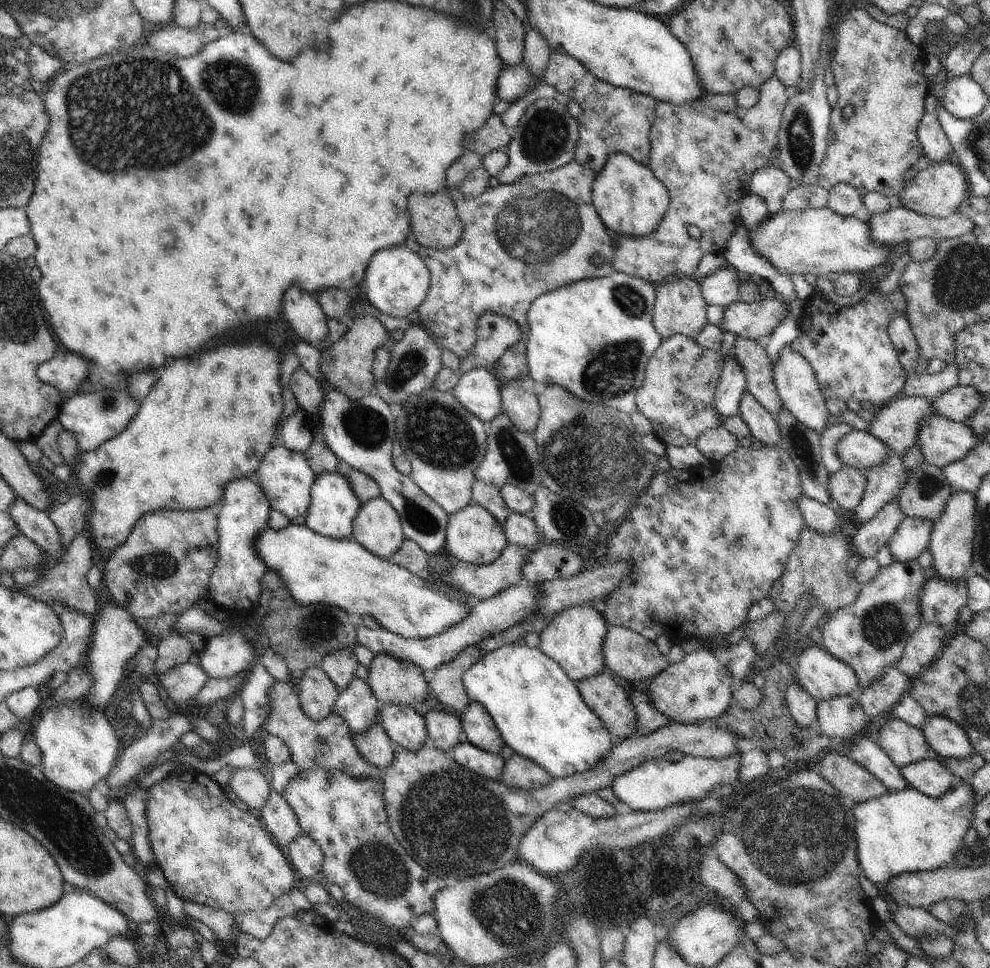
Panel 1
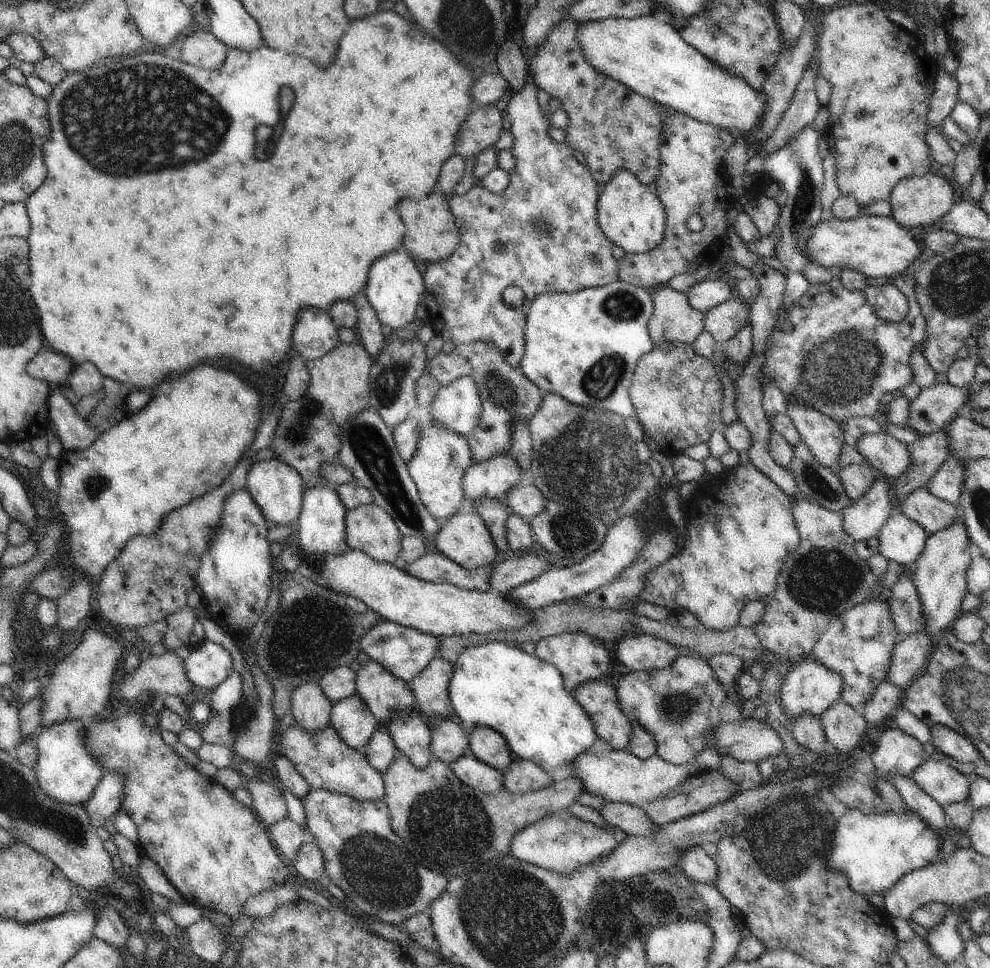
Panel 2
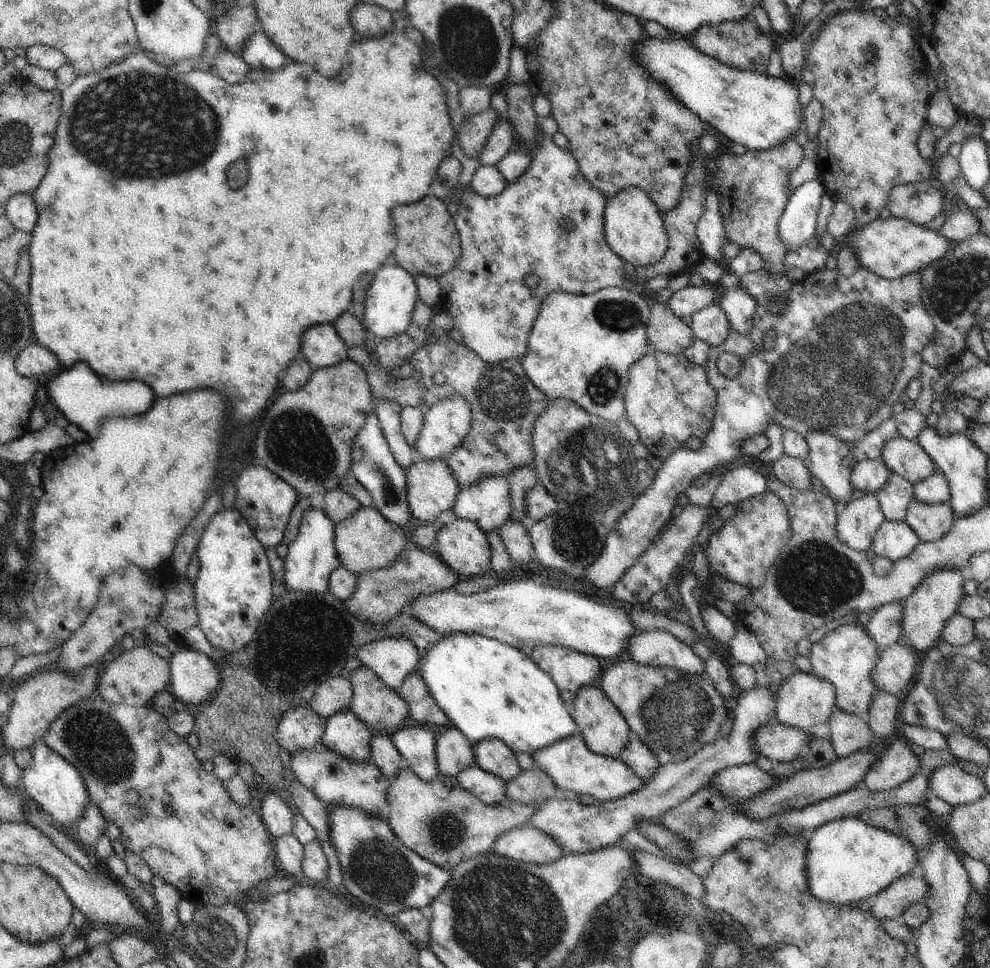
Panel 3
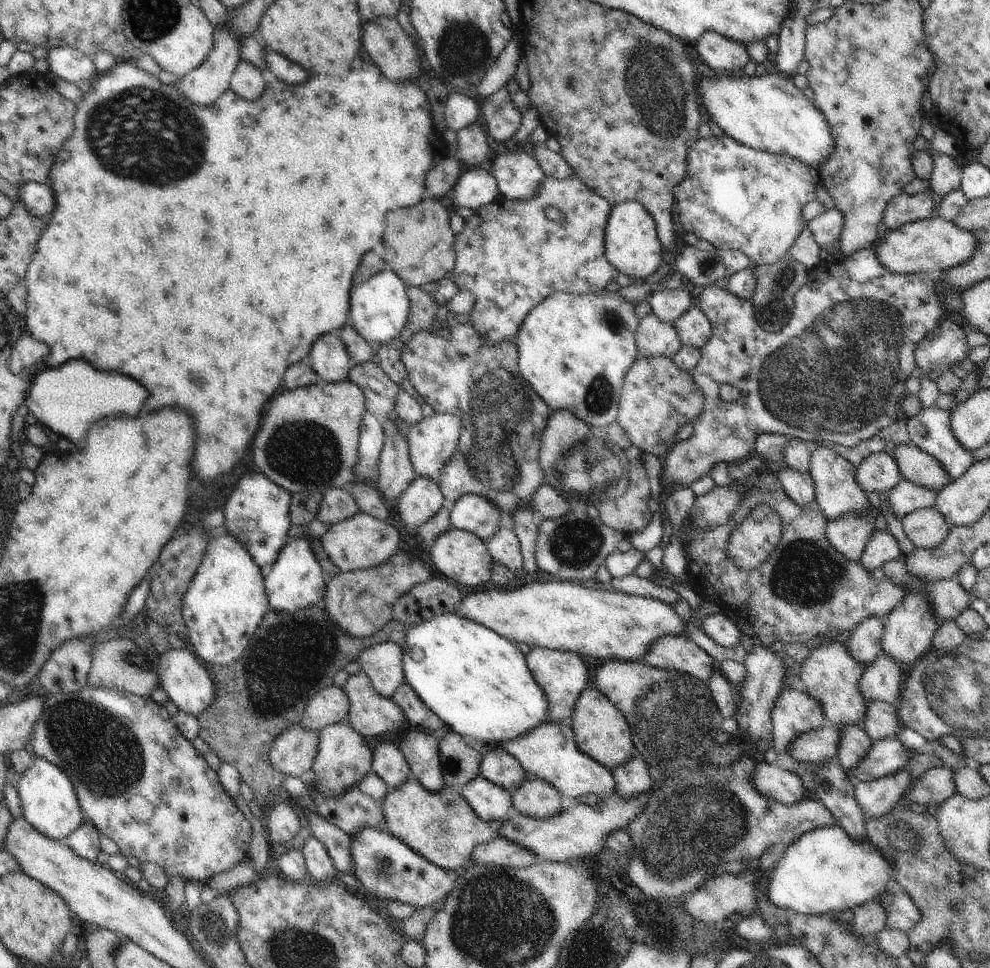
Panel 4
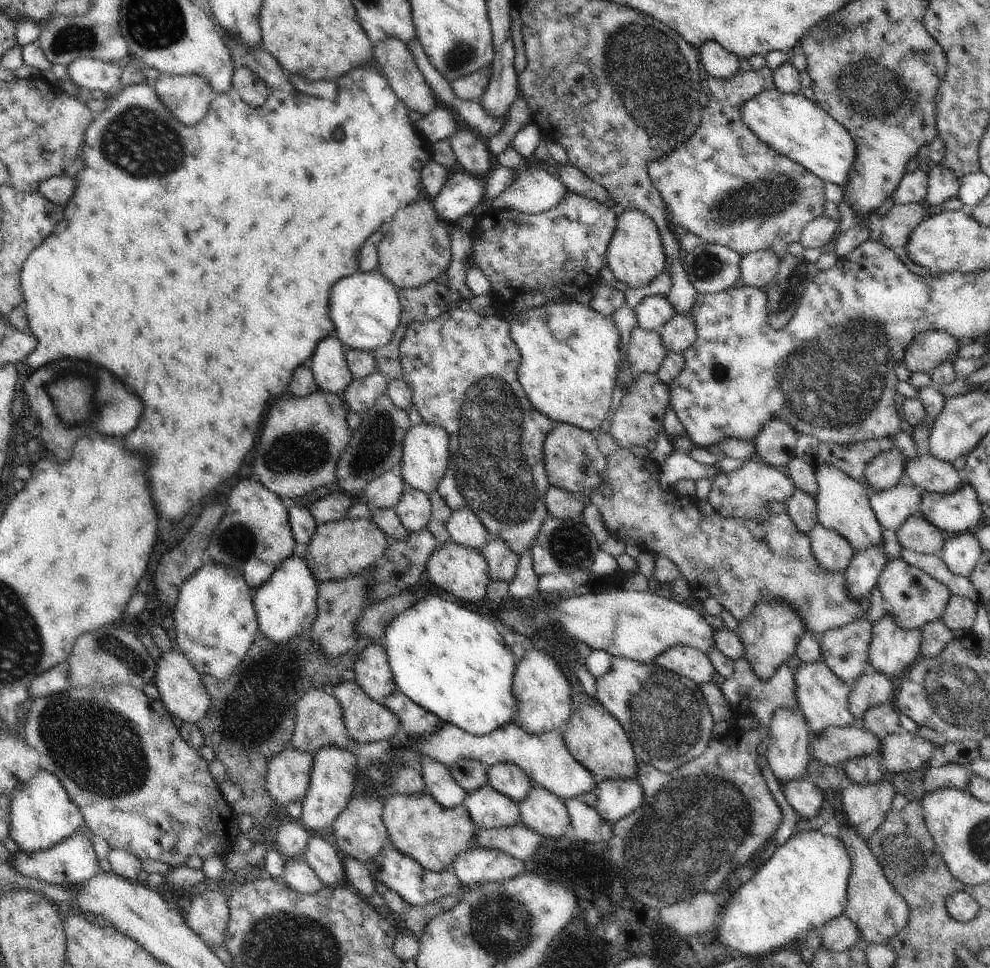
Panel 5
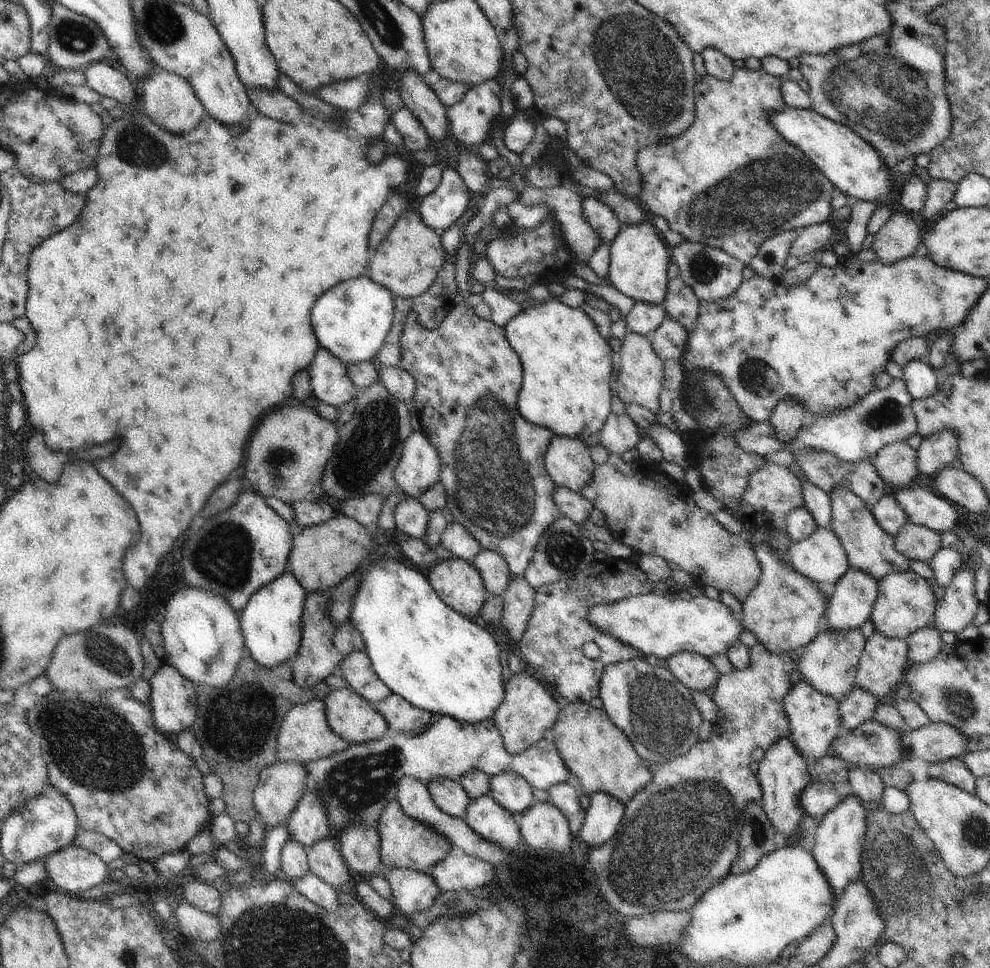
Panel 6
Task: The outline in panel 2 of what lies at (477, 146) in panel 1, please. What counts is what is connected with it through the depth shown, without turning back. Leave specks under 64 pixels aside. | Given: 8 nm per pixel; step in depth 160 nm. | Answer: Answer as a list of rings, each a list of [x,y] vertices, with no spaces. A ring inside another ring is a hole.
[[[495,104],[475,108],[460,126],[456,138],[456,155],[462,155],[465,160],[476,157],[498,142],[505,126],[506,119]]]

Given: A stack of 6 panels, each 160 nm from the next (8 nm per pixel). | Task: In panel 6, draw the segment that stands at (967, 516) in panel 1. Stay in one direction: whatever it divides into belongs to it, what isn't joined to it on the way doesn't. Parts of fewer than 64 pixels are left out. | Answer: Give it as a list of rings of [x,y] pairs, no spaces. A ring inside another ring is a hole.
[[[874,630],[866,639],[855,676],[855,686],[867,690],[883,701],[890,700],[892,691],[901,685],[907,667],[911,663],[908,649],[905,639],[888,638]]]

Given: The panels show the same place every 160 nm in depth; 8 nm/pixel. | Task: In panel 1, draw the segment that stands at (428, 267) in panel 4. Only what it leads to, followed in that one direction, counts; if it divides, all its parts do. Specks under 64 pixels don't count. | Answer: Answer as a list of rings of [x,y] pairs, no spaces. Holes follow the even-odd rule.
[[[447,192],[440,194],[410,194],[408,198],[410,212],[412,212],[412,232],[416,242],[422,247],[431,249],[449,249],[460,242],[463,235],[463,222],[458,216],[454,202]]]

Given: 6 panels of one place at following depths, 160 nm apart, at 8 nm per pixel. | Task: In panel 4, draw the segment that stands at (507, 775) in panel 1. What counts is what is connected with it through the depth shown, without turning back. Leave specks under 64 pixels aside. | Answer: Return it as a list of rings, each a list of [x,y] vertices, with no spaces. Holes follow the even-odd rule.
[[[535,776],[535,778],[527,779],[520,785],[512,794],[512,810],[515,813],[520,813],[528,817],[543,819],[550,818],[558,813],[561,813],[562,808],[562,795],[558,789],[555,789],[549,782],[542,780]]]

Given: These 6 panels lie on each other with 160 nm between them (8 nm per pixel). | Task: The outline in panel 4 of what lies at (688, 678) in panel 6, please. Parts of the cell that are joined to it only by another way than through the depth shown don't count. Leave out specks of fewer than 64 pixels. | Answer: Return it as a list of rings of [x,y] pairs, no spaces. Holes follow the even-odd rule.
[[[666,635],[650,643],[642,658],[646,664],[681,673],[688,673],[708,682],[715,671],[713,658],[684,635]]]

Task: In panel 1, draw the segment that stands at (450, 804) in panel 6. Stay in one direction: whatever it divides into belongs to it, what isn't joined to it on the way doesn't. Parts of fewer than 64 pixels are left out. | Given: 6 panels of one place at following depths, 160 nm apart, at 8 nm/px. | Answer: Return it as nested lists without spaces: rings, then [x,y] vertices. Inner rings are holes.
[[[381,706],[378,722],[396,745],[408,750],[415,751],[429,743],[425,718],[414,709],[414,706]]]

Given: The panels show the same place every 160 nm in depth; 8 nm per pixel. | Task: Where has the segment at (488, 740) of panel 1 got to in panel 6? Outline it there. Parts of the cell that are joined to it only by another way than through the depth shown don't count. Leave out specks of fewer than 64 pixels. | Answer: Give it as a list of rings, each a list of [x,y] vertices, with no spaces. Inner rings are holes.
[[[508,771],[491,777],[489,793],[500,806],[518,817],[536,802],[530,784]]]

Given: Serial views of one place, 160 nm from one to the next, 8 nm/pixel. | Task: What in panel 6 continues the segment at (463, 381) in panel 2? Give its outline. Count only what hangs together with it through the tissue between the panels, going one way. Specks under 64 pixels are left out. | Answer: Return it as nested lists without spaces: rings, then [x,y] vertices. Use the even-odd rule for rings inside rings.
[[[412,431],[395,468],[397,488],[406,496],[418,499],[441,479],[441,458],[427,434]]]

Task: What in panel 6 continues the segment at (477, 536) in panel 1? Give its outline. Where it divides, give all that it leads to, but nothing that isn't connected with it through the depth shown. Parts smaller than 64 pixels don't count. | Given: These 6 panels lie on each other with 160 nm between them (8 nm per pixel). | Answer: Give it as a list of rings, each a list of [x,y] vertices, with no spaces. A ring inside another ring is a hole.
[[[452,557],[440,560],[427,574],[436,594],[454,610],[471,619],[478,615],[488,592],[480,571],[471,561]]]

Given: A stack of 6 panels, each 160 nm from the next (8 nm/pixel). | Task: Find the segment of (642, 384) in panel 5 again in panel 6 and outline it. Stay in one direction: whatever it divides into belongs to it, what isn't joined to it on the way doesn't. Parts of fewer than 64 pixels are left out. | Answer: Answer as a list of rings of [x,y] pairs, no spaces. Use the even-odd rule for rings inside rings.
[[[612,413],[606,424],[602,427],[600,431],[602,446],[605,446],[609,450],[609,454],[621,454],[630,450],[631,448],[636,448],[638,441],[641,439],[639,427],[636,425],[633,419],[630,418],[628,413]]]

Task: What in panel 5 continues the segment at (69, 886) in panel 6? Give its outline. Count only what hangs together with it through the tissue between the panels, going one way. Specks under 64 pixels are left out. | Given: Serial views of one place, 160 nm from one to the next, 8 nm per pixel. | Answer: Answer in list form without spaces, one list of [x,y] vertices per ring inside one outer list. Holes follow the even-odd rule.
[[[75,830],[68,838],[62,840],[57,845],[51,846],[47,851],[26,851],[17,850],[15,856],[4,862],[11,867],[14,872],[20,873],[31,879],[40,879],[52,884],[68,884],[74,886],[79,882],[91,879],[102,871],[99,865],[99,858],[92,846],[92,841],[88,839],[80,830]]]

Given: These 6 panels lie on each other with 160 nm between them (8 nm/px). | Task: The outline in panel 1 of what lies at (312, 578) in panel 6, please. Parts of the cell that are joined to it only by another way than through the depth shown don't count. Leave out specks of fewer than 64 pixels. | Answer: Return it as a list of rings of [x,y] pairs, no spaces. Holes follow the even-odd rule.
[[[384,497],[373,498],[360,507],[351,538],[373,555],[388,560],[405,540],[400,515]]]

